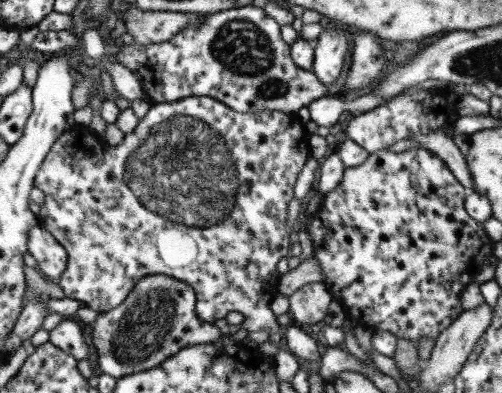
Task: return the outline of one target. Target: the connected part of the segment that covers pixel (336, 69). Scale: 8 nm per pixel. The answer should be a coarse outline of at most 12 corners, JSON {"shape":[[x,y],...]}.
{"shape":[[322,29],[310,70],[324,85],[348,55],[346,30]]}

